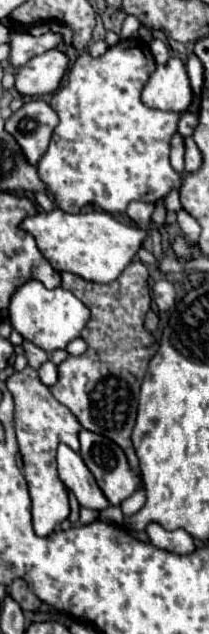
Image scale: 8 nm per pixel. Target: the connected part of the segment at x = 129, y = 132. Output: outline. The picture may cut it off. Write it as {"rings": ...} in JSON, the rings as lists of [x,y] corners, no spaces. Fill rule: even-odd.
{"rings":[[[142,38],[120,40],[116,46],[110,46],[100,58],[92,58],[86,52],[80,54],[76,64],[68,72],[66,86],[62,86],[50,102],[60,122],[52,134],[52,142],[46,154],[38,162],[40,180],[54,194],[60,210],[76,214],[84,204],[96,204],[104,212],[122,214],[134,200],[152,200],[154,204],[164,200],[172,190],[180,190],[182,174],[176,172],[168,160],[170,138],[176,132],[180,114],[152,110],[140,100],[142,86],[148,82],[148,76],[152,76],[154,70],[154,56],[148,42],[144,42]]]}

